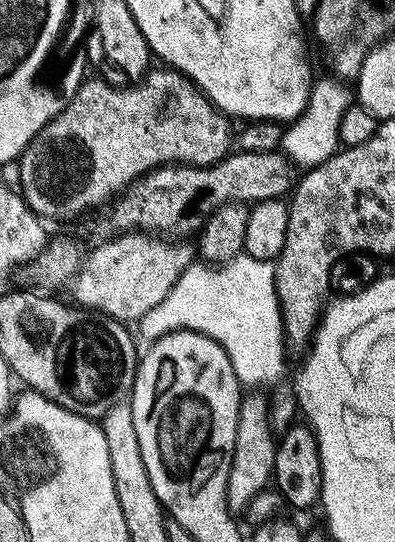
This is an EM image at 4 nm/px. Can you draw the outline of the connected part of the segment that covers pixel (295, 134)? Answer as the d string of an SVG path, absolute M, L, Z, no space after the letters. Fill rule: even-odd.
M332 75L318 76L313 82L313 90L309 93L309 102L304 113L292 122L282 132L280 152L284 153L294 166L308 171L322 165L327 159L331 159L339 152L341 140L339 139L339 123L343 119L343 111L354 104L355 93L349 89L344 80Z

